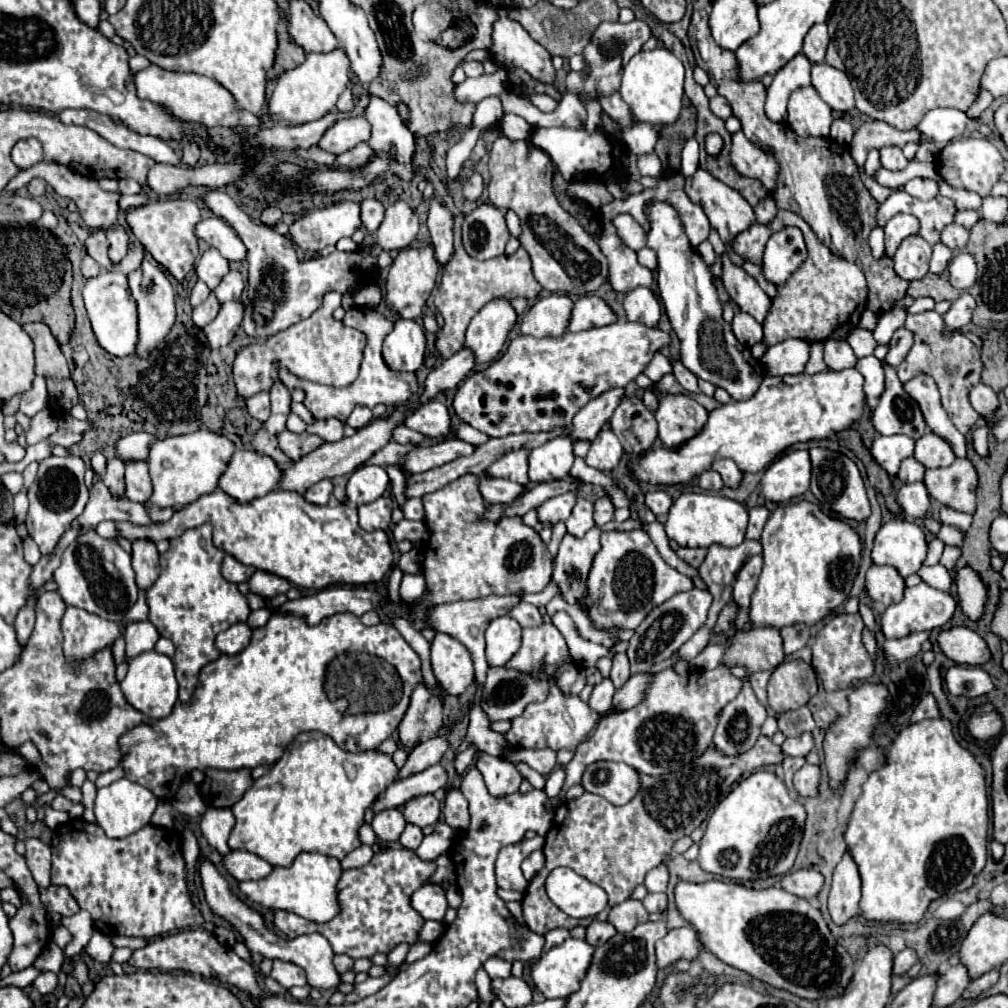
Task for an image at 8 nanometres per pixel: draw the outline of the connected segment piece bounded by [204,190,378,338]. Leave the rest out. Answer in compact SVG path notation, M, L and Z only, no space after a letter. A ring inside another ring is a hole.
M212 190L206 194L204 202L214 214L228 220L228 224L238 232L240 240L248 248L248 290L258 290L252 298L248 298L242 320L242 328L250 338L270 338L276 332L286 330L288 326L308 318L314 310L318 310L326 292L344 292L348 288L354 288L358 282L362 284L368 274L378 272L376 258L368 254L368 248L360 248L358 252L350 254L336 250L326 258L320 256L300 262L292 240L274 232L274 228L254 224L226 192ZM260 290L264 290L264 294L260 294Z

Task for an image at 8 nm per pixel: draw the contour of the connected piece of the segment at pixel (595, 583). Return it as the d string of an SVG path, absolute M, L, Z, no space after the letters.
M646 530L602 532L602 550L594 556L588 578L590 604L586 612L598 630L638 628L652 608L660 606L676 592L692 588L694 584L688 576L664 562Z

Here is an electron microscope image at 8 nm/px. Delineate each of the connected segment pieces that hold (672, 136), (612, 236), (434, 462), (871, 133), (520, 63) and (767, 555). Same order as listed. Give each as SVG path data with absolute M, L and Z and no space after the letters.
M684 96L684 100L682 100L682 112L684 114L680 114L680 118L686 120L684 128L680 126L682 122L676 122L672 126L664 126L658 136L656 154L662 160L662 176L672 176L672 174L680 172L682 146L684 146L686 138L694 136L694 132L696 132L696 108L688 100L688 96Z
M610 220L604 222L602 232L598 236L598 244L602 254L610 264L610 284L616 292L630 292L638 286L652 284L652 272L638 264L636 252L630 250L618 236Z
M450 438L444 442L438 442L434 446L414 446L402 460L400 468L406 474L418 474L418 472L426 472L432 470L436 466L442 466L446 462L452 462L454 458L472 454L474 446L460 440L460 438Z
M868 120L862 122L860 128L854 134L854 140L850 144L850 152L854 154L854 160L858 166L864 166L866 154L872 148L882 148L882 146L904 146L908 142L918 142L920 132L918 130L896 130L886 122L880 120Z
M498 8L498 18L496 22L492 24L494 32L492 32L492 48L490 48L490 56L492 60L498 64L498 66L504 66L504 68L522 68L526 70L532 78L544 82L544 84L550 84L556 76L554 68L552 68L552 56L546 48L542 48L526 30L520 22L512 20L508 16L508 8Z
M808 500L782 504L770 514L760 542L764 546L764 568L758 578L756 590L752 594L750 622L754 626L782 628L788 624L796 624L796 622L804 622L812 626L820 622L824 616L828 616L836 606L848 600L850 588L860 568L860 552L862 552L860 536L850 526L848 520L826 516L820 510L820 506Z

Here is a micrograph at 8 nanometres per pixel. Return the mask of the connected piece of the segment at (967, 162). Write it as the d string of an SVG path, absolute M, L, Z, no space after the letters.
M958 138L948 142L938 154L938 172L952 186L964 186L980 196L988 196L990 188L1004 174L1004 158L988 138Z

